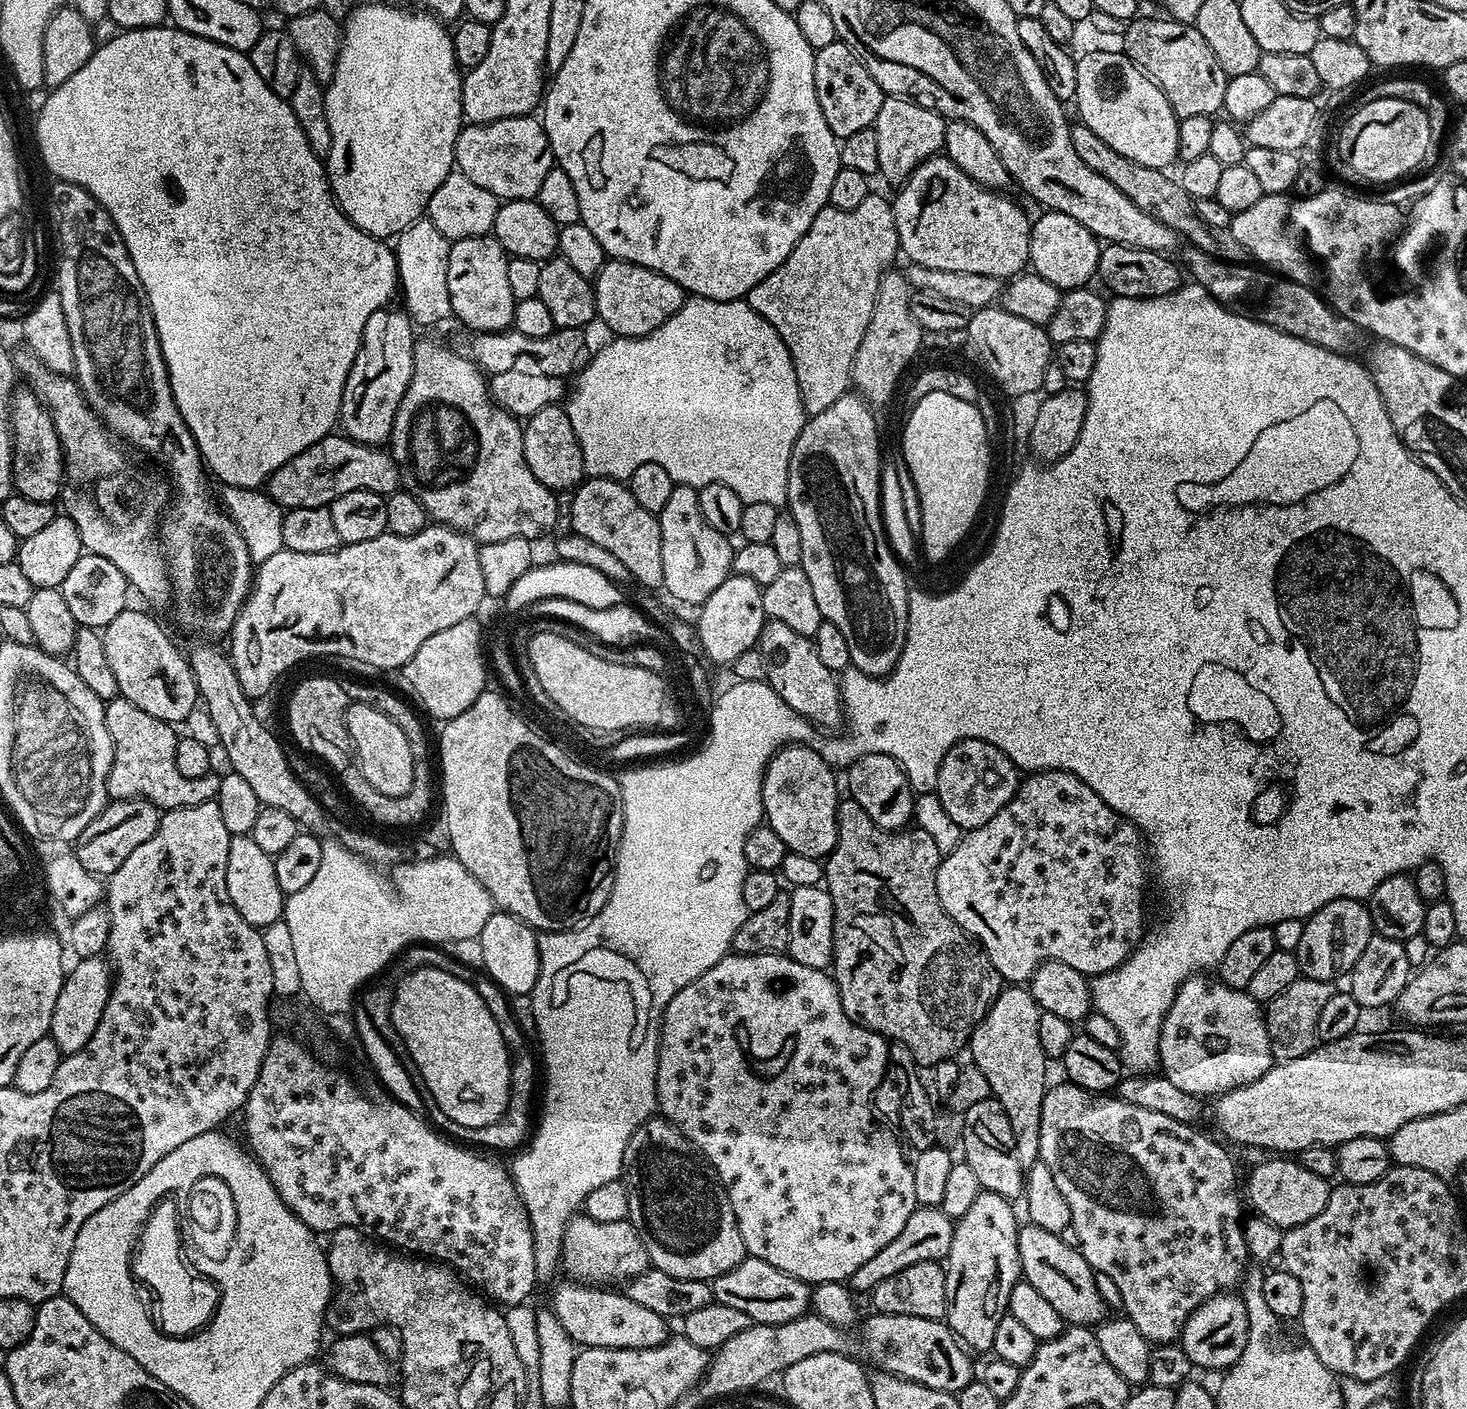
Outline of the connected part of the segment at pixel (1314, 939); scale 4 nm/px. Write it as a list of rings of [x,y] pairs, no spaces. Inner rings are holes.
[[[1338,898],[1326,902],[1313,916],[1304,921],[1302,939],[1296,947],[1296,957],[1301,977],[1305,980],[1339,981],[1339,976],[1347,977],[1358,962],[1366,942],[1374,934],[1372,919],[1367,903],[1350,898]]]

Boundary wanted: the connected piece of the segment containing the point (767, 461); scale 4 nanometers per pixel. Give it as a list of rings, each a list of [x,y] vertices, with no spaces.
[[[692,296],[685,299],[684,304],[672,317],[666,321],[662,326],[658,326],[658,330],[654,330],[645,336],[622,336],[619,338],[612,338],[609,344],[604,344],[599,349],[598,347],[593,351],[591,360],[588,365],[578,373],[575,377],[574,383],[571,385],[570,391],[566,396],[566,411],[570,418],[570,426],[574,426],[574,434],[580,443],[582,450],[582,458],[584,459],[584,471],[592,478],[607,478],[609,480],[618,480],[626,482],[634,474],[634,470],[638,470],[638,466],[642,466],[642,462],[658,462],[658,466],[666,469],[666,474],[670,474],[670,478],[676,484],[689,484],[691,488],[699,490],[703,484],[725,484],[730,486],[730,490],[734,490],[734,494],[738,494],[738,498],[743,500],[745,504],[753,504],[754,502],[770,502],[777,506],[784,506],[788,503],[788,467],[790,466],[790,454],[794,450],[794,442],[798,438],[798,434],[804,428],[806,413],[802,406],[802,398],[798,390],[798,382],[794,374],[794,366],[790,358],[790,350],[786,350],[786,342],[782,342],[782,338],[778,338],[778,330],[774,330],[770,326],[770,322],[766,322],[766,318],[762,318],[762,314],[758,314],[753,308],[748,305],[747,299],[741,298],[738,300],[707,300],[701,296]]]

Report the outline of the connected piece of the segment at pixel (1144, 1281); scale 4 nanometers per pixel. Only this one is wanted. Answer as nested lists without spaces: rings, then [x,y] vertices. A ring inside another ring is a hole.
[[[1053,1083],[1044,1095],[1039,1160],[1050,1166],[1050,1174],[1054,1174],[1054,1183],[1058,1190],[1062,1190],[1066,1203],[1070,1206],[1071,1235],[1076,1235],[1075,1243],[1093,1272],[1103,1279],[1105,1276],[1120,1291],[1120,1300],[1124,1303],[1123,1315],[1127,1316],[1130,1322],[1134,1322],[1134,1326],[1138,1326],[1138,1330],[1148,1341],[1153,1345],[1179,1341],[1180,1331],[1184,1329],[1184,1323],[1188,1321],[1192,1311],[1217,1292],[1235,1289],[1235,1284],[1237,1287],[1243,1281],[1244,1273],[1250,1264],[1246,1238],[1243,1236],[1244,1225],[1242,1217],[1240,1218],[1242,1196],[1238,1191],[1238,1180],[1236,1184],[1236,1164],[1219,1139],[1211,1140],[1206,1133],[1195,1132],[1197,1129],[1193,1125],[1166,1118],[1166,1114],[1158,1114],[1158,1110],[1142,1110],[1142,1106],[1130,1106],[1130,1102],[1112,1094],[1088,1092],[1079,1088],[1077,1084],[1063,1083]]]

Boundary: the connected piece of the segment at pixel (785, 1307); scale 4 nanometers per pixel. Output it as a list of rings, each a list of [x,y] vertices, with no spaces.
[[[745,1255],[744,1260],[734,1270],[722,1274],[711,1281],[713,1301],[722,1306],[734,1306],[742,1310],[755,1323],[781,1324],[805,1315],[810,1308],[810,1288],[782,1270],[774,1270],[770,1262]]]

